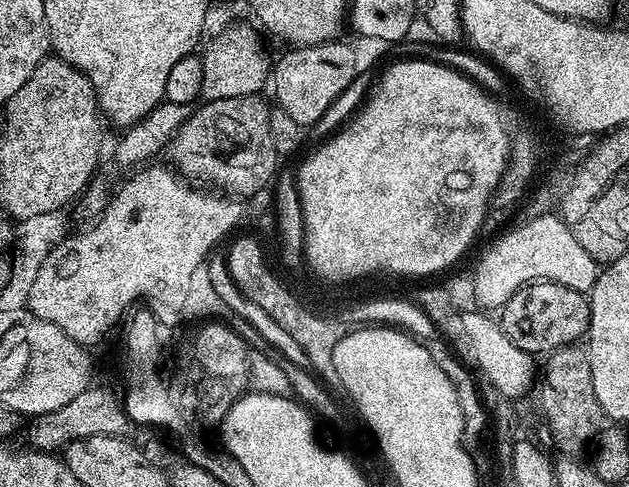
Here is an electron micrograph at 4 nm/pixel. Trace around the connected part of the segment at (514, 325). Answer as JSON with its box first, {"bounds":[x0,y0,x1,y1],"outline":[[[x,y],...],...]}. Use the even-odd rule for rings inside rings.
{"bounds":[500,281,591,356],"outline":[[[550,281],[528,284],[517,291],[503,305],[500,315],[503,333],[516,347],[533,356],[551,354],[581,341],[589,333],[591,318],[589,299],[585,293]]]}

